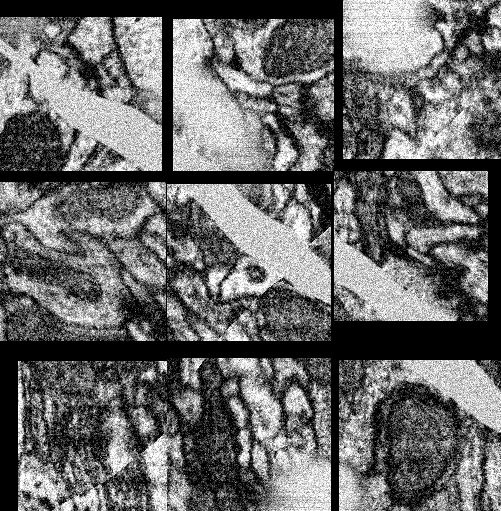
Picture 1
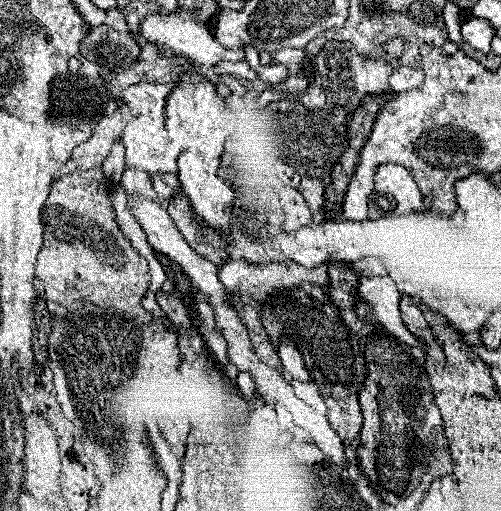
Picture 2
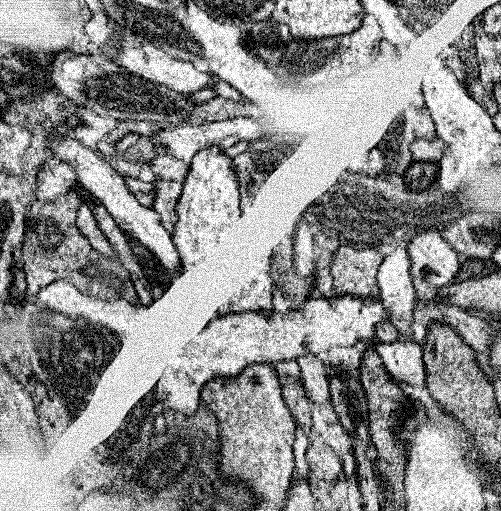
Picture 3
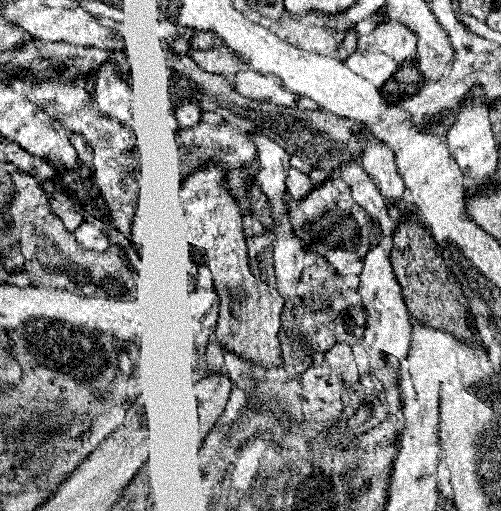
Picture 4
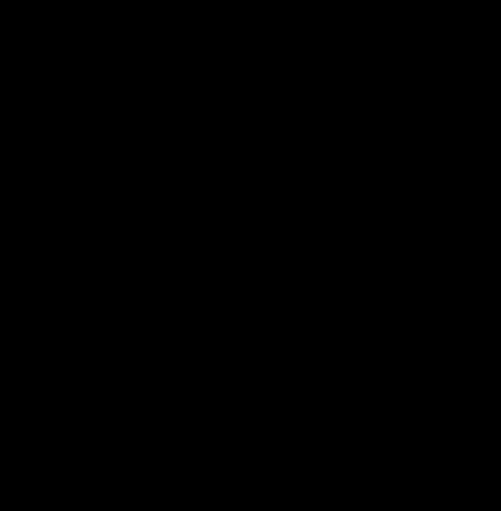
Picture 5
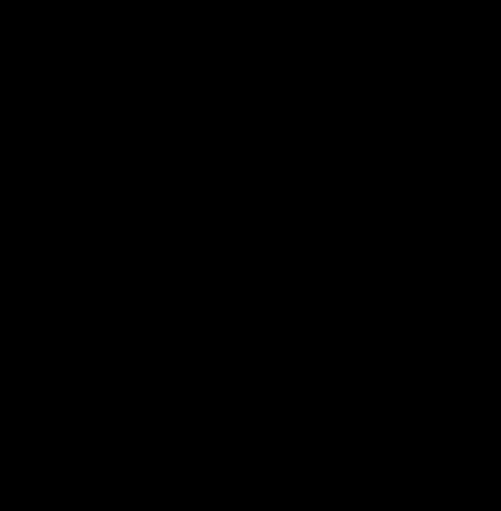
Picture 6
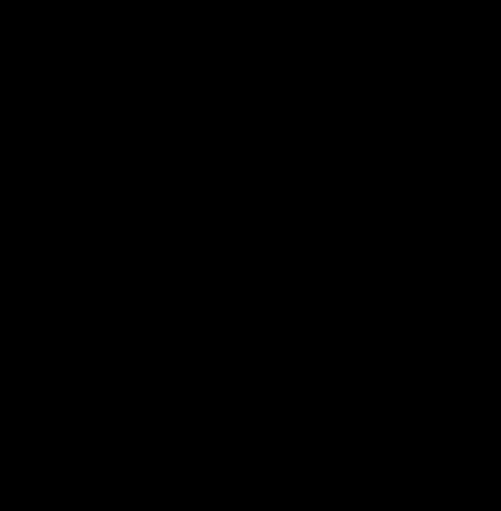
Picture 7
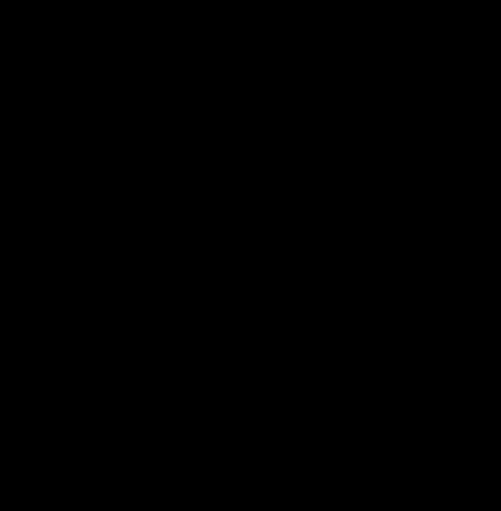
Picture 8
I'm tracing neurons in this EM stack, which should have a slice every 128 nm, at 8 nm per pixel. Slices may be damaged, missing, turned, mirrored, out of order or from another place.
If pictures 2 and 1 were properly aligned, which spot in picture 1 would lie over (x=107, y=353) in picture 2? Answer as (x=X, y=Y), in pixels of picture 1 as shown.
(x=94, y=402)

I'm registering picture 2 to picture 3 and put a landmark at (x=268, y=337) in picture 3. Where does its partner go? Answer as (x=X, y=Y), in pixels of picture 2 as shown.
(x=244, y=288)

